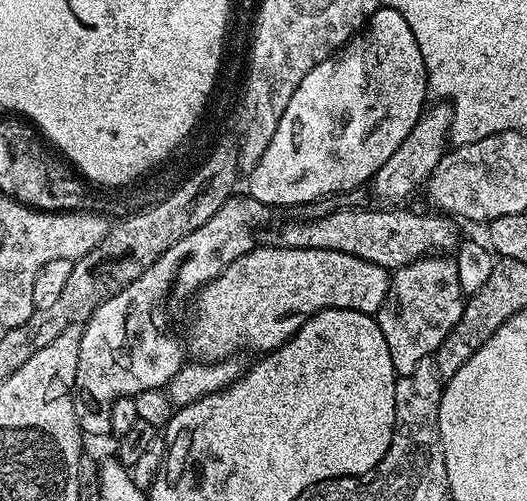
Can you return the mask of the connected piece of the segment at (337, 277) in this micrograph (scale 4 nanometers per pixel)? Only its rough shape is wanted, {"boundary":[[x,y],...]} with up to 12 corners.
{"boundary":[[252,248],[196,291],[196,361],[266,354],[322,308],[375,314],[386,268]]}

